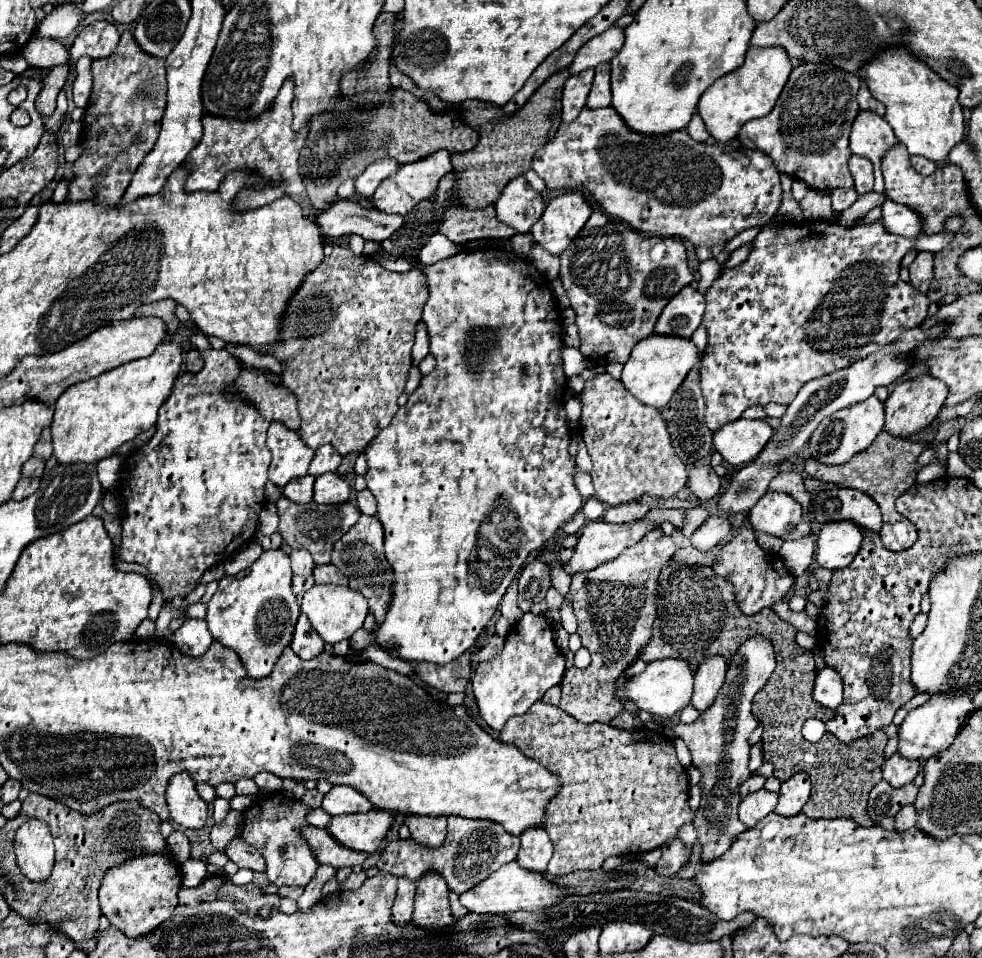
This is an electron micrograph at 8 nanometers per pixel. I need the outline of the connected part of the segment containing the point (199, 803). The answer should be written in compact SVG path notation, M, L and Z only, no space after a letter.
M184 770L174 774L168 780L166 788L166 804L170 810L170 818L182 828L202 828L208 816L208 804L200 798L196 790L196 782Z

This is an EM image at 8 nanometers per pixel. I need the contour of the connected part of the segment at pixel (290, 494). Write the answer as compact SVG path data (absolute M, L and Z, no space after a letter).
M306 474L302 478L294 478L284 486L284 496L294 500L294 502L308 502L312 500L312 486L314 486L314 476Z

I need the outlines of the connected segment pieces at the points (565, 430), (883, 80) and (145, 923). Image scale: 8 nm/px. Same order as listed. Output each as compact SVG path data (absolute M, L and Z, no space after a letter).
M488 248L488 250L474 250L474 252L460 252L460 254L456 254L454 258L446 258L446 260L440 260L440 262L436 262L436 264L430 264L430 266L426 266L426 264L418 264L418 260L412 260L412 258L408 258L408 256L402 256L408 264L412 264L412 268L420 268L426 276L428 276L428 290L430 290L430 298L428 298L428 302L424 304L424 310L422 310L422 320L426 322L426 326L428 326L428 336L430 336L430 354L436 358L436 368L428 374L428 376L422 376L422 380L420 380L420 384L418 384L418 388L408 396L408 402L396 412L396 416L394 416L394 420L392 420L392 424L388 426L388 428L384 428L380 434L378 434L378 438L364 450L364 454L366 454L366 460L368 460L368 464L370 464L370 470L366 472L366 484L368 484L368 490L374 494L374 498L376 498L376 502L378 502L378 512L376 512L376 518L384 524L384 532L386 532L386 538L384 538L384 552L386 552L386 558L388 558L388 562L390 562L390 566L392 566L392 570L394 570L394 574L396 574L396 578L394 578L394 592L396 592L396 598L392 600L392 606L388 608L388 614L386 614L386 620L384 620L384 624L380 626L380 630L378 630L378 634L376 634L376 638L372 638L370 636L370 632L366 632L366 630L358 630L358 632L354 632L354 636L350 638L350 644L352 646L356 646L358 650L362 650L362 648L366 648L366 646L370 646L374 640L378 642L378 644L382 644L382 646L396 646L398 648L398 652L400 652L400 658L402 660L420 660L420 662L434 662L434 664L446 664L446 662L450 662L450 660L454 660L454 658L458 658L464 650L468 650L468 646L472 646L472 642L476 640L476 636L484 630L484 626L488 626L488 620L492 618L492 614L494 614L494 610L498 608L498 604L500 604L500 600L502 600L502 596L504 596L504 592L506 592L506 588L510 586L510 582L514 580L514 576L516 576L516 572L520 570L520 566L522 564L526 564L526 558L532 554L532 552L536 552L536 550L540 550L552 536L554 536L554 532L564 524L564 522L568 522L578 510L580 510L580 506L582 506L582 496L580 496L580 492L578 492L578 488L576 488L576 484L574 484L574 462L572 462L572 456L570 456L570 452L568 452L568 446L570 446L570 428L568 428L568 422L566 422L566 416L564 416L564 408L560 406L562 402L564 402L564 392L566 392L566 384L568 384L568 380L566 380L566 376L564 376L564 368L562 368L562 322L560 322L560 314L558 314L558 306L556 306L556 300L554 300L554 296L552 296L552 290L550 290L550 282L534 268L534 266L530 266L528 262L524 262L522 258L516 258L514 254L506 254L506 252L502 252L502 250L498 250L498 248Z
M888 50L864 70L864 80L876 100L886 106L886 120L896 138L908 148L910 154L946 162L950 150L964 140L964 116L958 104L958 90L944 82L936 72L928 70L922 62L904 54L904 50Z
M158 852L128 858L122 864L108 868L104 874L100 886L102 914L124 934L138 938L140 934L148 934L148 930L154 930L172 916L172 910L178 902L176 894L180 884L180 868L174 864L170 854Z

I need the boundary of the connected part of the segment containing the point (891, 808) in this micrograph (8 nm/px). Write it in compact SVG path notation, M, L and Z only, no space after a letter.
M882 780L870 792L868 814L878 824L886 816L896 816L902 806L912 804L916 794L918 794L918 788L914 784L908 784L904 788L892 788L888 782Z

